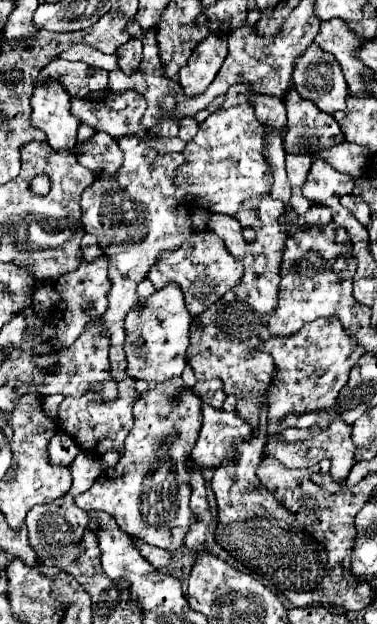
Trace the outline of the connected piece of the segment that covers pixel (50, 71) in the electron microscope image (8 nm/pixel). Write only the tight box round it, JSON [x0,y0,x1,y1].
[33,58,107,98]

